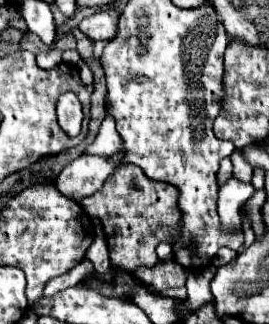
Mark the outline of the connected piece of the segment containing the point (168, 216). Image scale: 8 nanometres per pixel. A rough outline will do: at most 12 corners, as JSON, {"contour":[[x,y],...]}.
{"contour":[[121,164],[79,204],[113,266],[157,260],[181,238],[173,184]]}

